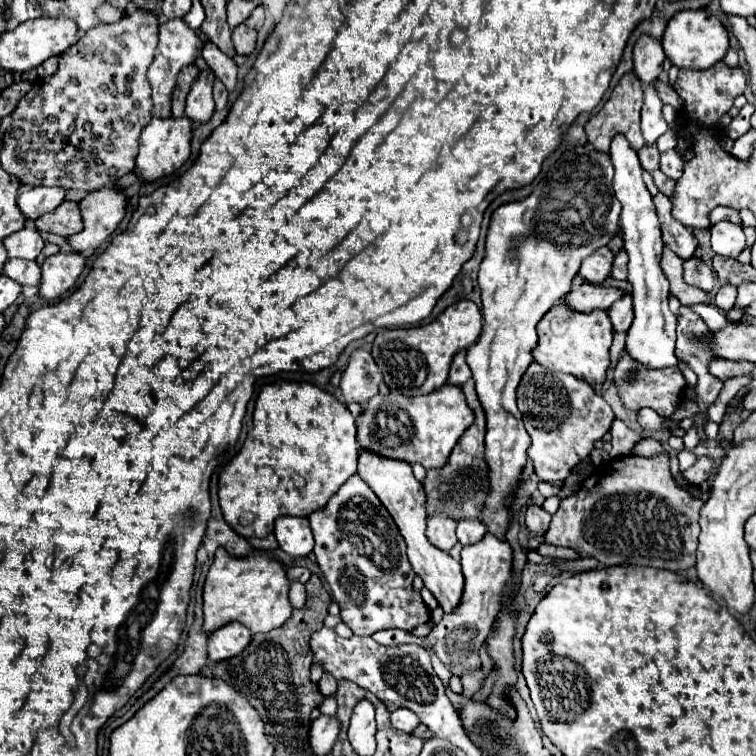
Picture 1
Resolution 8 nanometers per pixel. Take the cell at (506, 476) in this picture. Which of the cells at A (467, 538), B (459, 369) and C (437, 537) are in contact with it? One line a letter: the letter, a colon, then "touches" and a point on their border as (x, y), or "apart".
A: touches (484, 524)
B: touches (468, 365)
C: apart

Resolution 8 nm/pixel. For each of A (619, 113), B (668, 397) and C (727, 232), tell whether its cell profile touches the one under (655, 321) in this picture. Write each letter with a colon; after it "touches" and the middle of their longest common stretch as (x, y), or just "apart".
A: touches (625, 137)
B: touches (643, 366)
C: apart

